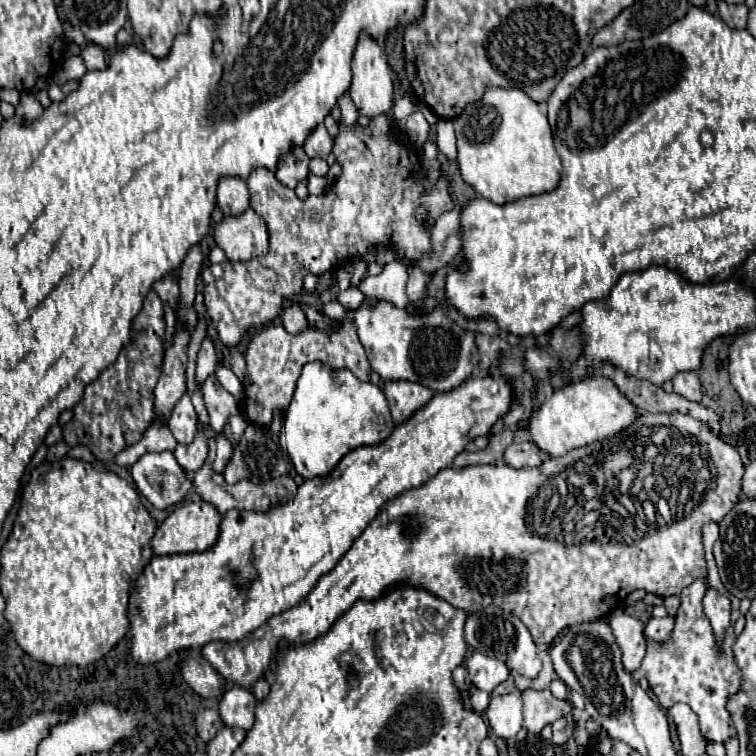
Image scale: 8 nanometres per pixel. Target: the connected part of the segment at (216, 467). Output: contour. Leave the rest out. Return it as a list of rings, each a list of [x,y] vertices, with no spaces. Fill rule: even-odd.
[[[221,435],[216,439],[216,458],[213,464],[213,470],[218,473],[223,473],[227,461],[231,458],[234,447],[228,439]]]

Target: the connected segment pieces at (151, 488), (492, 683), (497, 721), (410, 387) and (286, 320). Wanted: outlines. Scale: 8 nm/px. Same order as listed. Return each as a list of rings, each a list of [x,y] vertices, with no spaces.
[[[172,452],[144,454],[130,468],[130,474],[140,494],[144,494],[148,502],[160,510],[182,502],[192,490],[192,482],[184,478],[184,472]]]
[[[474,652],[470,656],[470,660],[466,662],[466,668],[468,668],[470,682],[476,688],[486,690],[486,692],[492,692],[510,674],[510,670],[506,668],[504,662],[492,658],[492,656],[486,656],[482,652]]]
[[[520,694],[494,696],[488,710],[488,724],[498,738],[510,740],[522,728],[522,698]]]
[[[394,380],[386,382],[384,386],[386,400],[390,404],[390,412],[396,424],[406,422],[416,410],[426,406],[434,392],[422,384],[408,382],[408,380]]]
[[[293,303],[290,308],[283,310],[282,325],[290,334],[298,334],[298,332],[302,332],[309,327],[304,312],[301,308],[298,308],[298,303]]]

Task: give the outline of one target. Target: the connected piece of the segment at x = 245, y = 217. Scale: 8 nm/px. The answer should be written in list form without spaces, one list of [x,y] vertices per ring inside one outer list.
[[[252,208],[238,216],[224,216],[222,222],[214,224],[214,240],[231,262],[268,252],[268,230]]]

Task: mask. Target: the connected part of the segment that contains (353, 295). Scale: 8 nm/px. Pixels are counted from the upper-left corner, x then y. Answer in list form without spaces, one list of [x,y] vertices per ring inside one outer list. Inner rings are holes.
[[[348,288],[346,292],[340,292],[338,294],[338,302],[344,306],[344,308],[358,308],[362,302],[364,302],[364,294],[358,290],[358,288]]]

